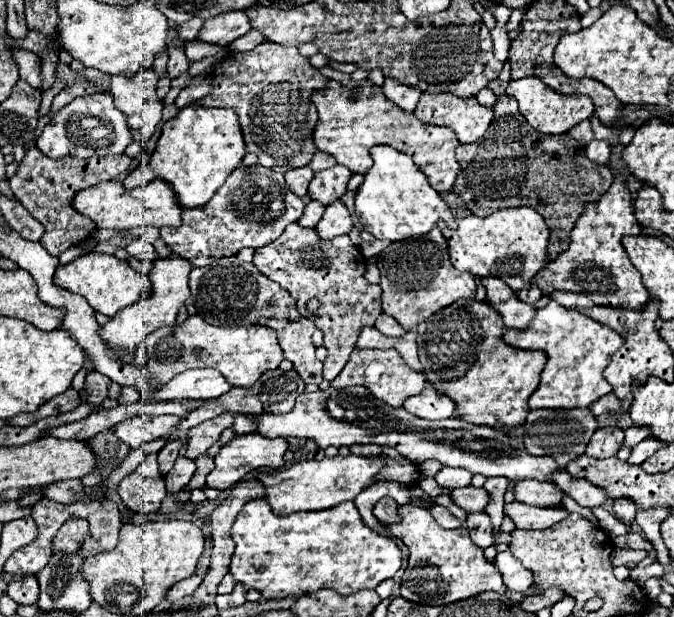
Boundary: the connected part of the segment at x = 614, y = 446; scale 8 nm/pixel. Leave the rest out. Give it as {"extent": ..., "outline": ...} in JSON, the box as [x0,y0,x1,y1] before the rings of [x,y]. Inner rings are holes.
{"extent":[587,428,623,458],"outline":[[[597,428],[587,444],[587,454],[593,458],[609,458],[615,456],[621,446],[623,446],[621,428]]]}

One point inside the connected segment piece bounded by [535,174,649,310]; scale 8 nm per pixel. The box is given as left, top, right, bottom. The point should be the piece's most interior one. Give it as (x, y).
(595, 264)

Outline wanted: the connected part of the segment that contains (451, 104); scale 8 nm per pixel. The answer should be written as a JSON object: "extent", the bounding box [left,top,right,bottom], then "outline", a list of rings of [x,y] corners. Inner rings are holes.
{"extent":[415,94,493,144],"outline":[[[423,94],[415,108],[421,122],[449,126],[457,132],[461,144],[477,142],[493,120],[493,110],[481,106],[475,98],[459,98],[453,94]]]}

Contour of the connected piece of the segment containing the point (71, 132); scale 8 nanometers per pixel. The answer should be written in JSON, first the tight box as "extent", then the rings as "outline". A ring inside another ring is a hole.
{"extent":[37,94,133,158],"outline":[[[93,94],[75,98],[71,104],[63,106],[51,122],[45,126],[43,134],[37,138],[37,148],[47,154],[49,158],[91,158],[91,156],[107,156],[107,154],[121,154],[127,144],[133,140],[123,112],[115,108],[113,96],[107,94]]]}

